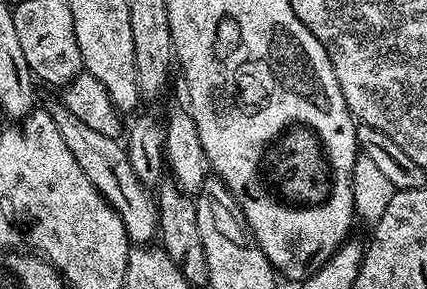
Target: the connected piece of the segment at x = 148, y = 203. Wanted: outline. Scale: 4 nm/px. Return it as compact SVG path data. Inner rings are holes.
M55 100L48 103L46 110L56 123L65 145L72 152L78 166L85 172L95 189L117 211L132 244L150 244L158 236L158 202L148 186L141 184L134 174L133 167L129 164L126 146L118 138L102 135L99 131L93 130L93 127L86 126L77 115L73 114L73 111L65 107L62 101Z

